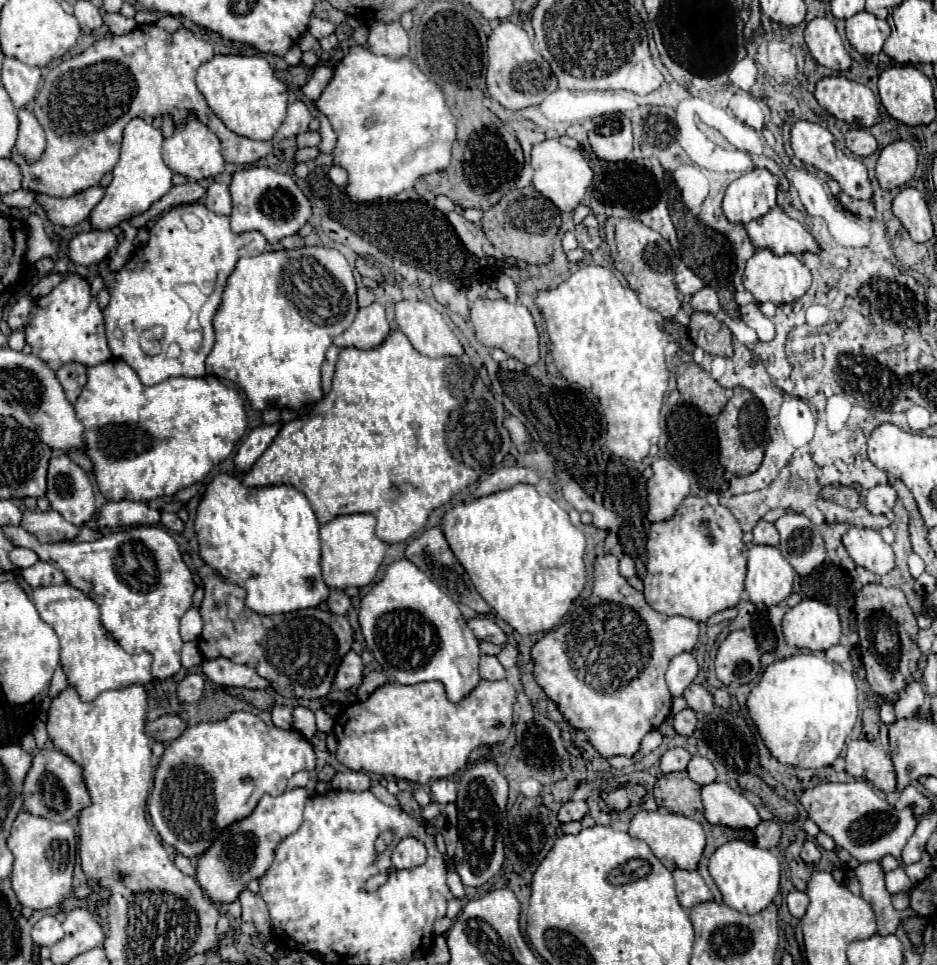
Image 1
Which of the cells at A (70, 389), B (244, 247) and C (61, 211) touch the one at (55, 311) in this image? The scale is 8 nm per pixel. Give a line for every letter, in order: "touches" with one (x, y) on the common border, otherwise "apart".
A: touches (72, 362)
B: touches (106, 334)
C: apart

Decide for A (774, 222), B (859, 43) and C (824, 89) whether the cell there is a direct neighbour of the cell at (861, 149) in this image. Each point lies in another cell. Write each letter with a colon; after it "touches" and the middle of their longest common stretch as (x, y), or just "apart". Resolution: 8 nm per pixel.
A: apart
B: apart
C: touches (863, 126)

